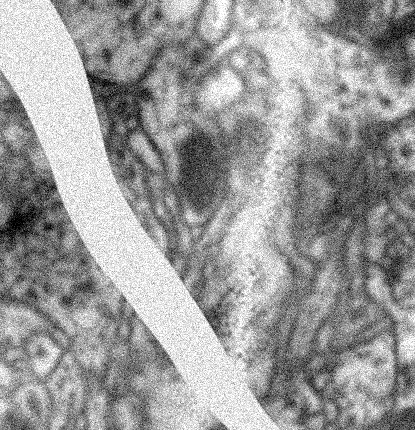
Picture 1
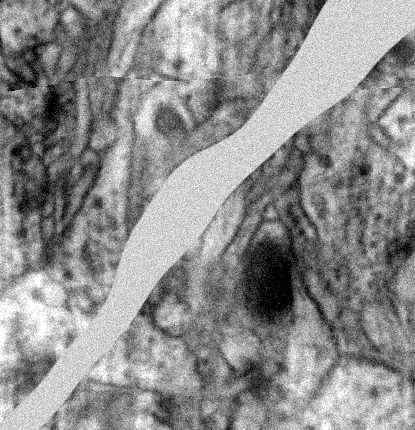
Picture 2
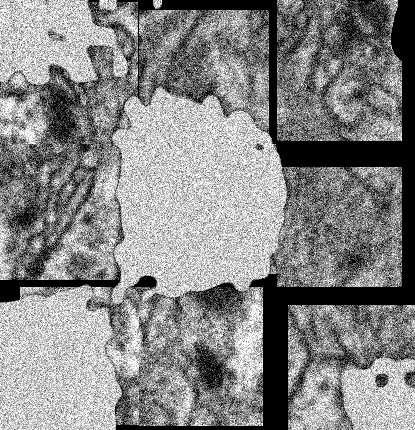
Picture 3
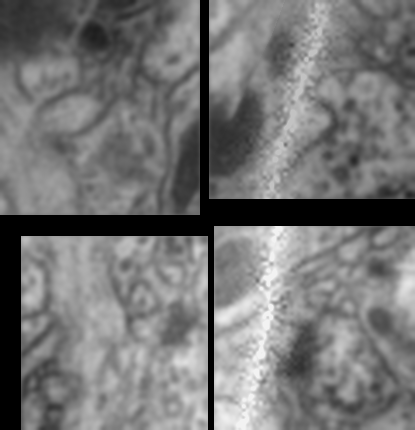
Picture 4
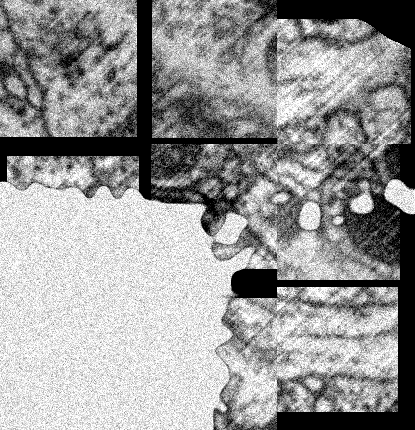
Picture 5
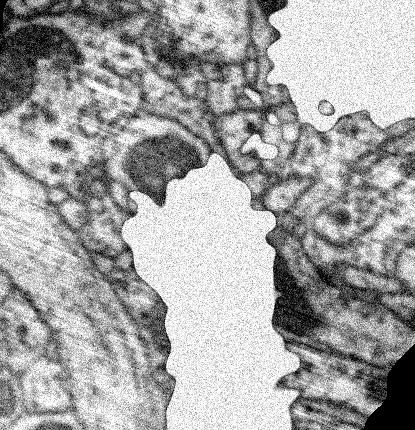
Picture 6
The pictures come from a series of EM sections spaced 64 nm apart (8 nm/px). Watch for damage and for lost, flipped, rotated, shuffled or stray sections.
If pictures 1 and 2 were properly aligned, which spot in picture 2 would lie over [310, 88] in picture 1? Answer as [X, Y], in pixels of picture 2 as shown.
[144, 327]

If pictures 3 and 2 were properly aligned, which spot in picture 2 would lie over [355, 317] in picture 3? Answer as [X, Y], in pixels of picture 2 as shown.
[383, 314]

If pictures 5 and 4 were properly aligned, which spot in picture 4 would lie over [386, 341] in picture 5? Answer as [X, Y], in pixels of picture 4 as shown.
[43, 199]

